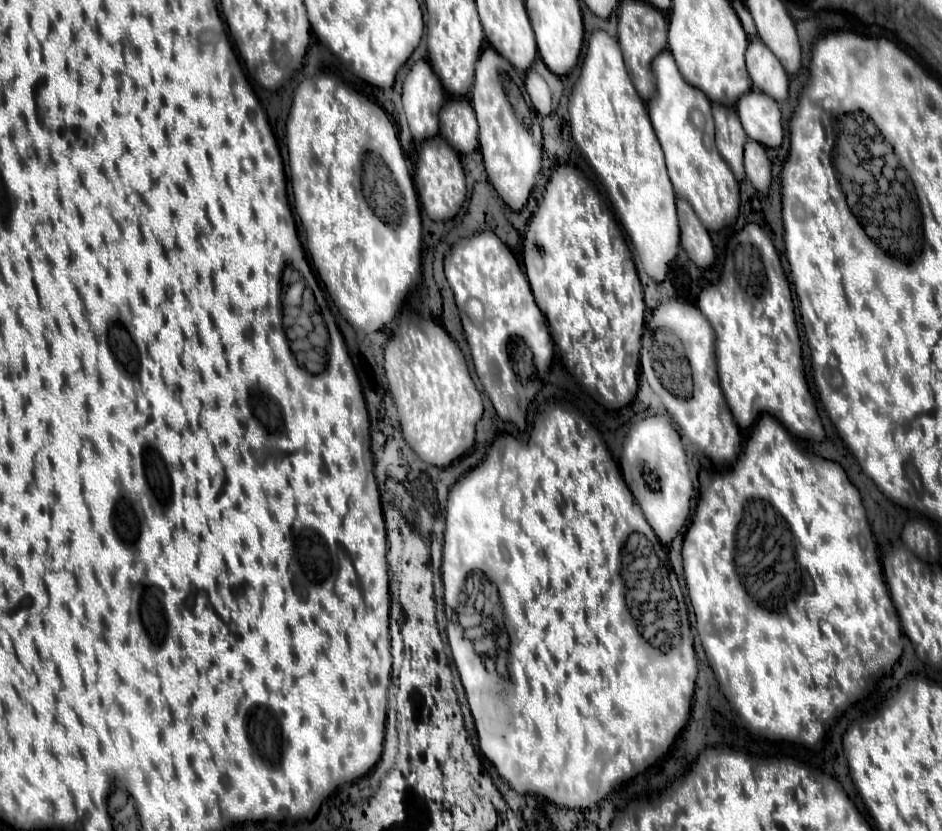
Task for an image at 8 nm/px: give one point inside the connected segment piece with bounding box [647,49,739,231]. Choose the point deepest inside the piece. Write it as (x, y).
(682, 119)

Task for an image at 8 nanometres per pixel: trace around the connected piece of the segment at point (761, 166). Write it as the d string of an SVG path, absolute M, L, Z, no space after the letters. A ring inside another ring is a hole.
M747 139L745 149L745 173L751 185L757 189L757 193L767 197L771 187L771 163L767 159L763 145L755 145L755 141L751 139Z

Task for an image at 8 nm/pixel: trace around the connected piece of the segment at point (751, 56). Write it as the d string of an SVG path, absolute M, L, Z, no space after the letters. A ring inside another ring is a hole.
M753 39L749 43L747 53L745 53L745 65L747 65L747 73L751 77L751 83L757 91L769 95L775 101L787 99L789 77L787 77L783 65L779 65L779 61L775 61L775 55L763 45L763 41Z

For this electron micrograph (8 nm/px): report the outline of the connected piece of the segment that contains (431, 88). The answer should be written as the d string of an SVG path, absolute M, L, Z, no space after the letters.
M427 61L411 67L403 83L403 109L415 143L439 135L439 109L445 103L443 87Z

